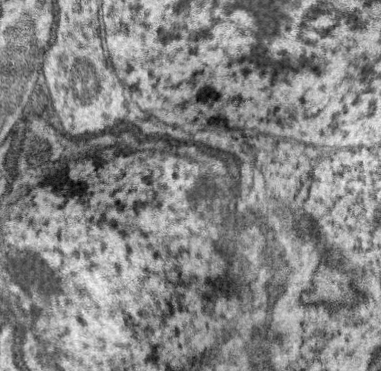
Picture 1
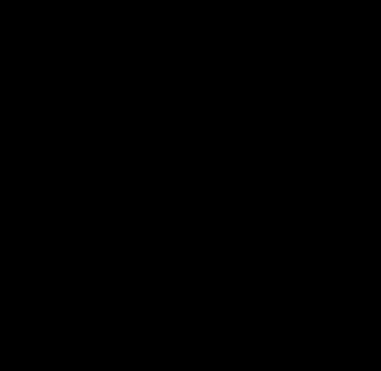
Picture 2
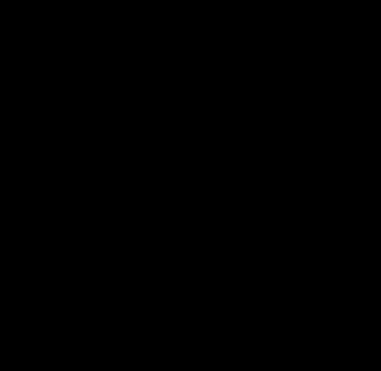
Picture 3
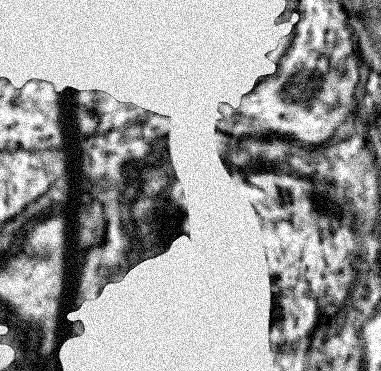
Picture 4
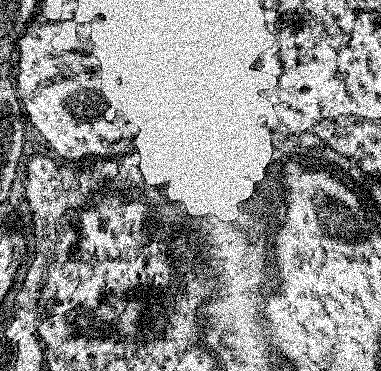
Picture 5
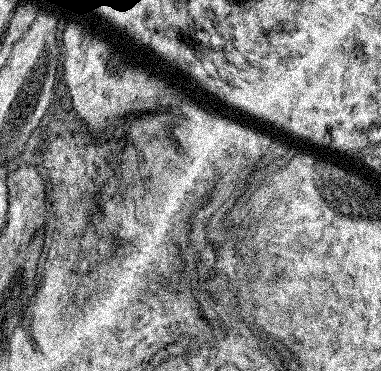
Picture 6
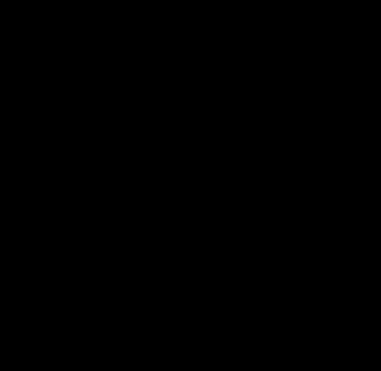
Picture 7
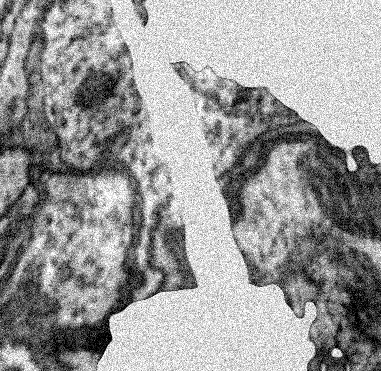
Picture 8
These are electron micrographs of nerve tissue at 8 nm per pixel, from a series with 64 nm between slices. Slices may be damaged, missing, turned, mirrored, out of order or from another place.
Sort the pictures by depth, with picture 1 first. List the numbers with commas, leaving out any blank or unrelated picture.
1, 4, 5, 6, 8

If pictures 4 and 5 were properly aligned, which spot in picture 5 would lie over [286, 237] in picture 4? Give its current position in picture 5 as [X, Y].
[108, 260]

